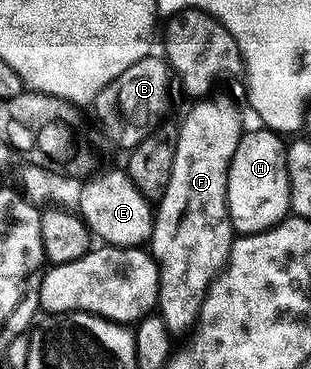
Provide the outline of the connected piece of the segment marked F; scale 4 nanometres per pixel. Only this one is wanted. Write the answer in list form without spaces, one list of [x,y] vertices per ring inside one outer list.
[[[225,97],[209,100],[198,100],[194,104],[197,106],[182,119],[181,125],[179,124],[171,179],[167,183],[167,191],[161,196],[161,200],[156,202],[153,215],[151,252],[159,271],[157,309],[165,320],[165,326],[173,335],[185,332],[188,334],[196,326],[205,297],[209,294],[218,273],[225,268],[235,240],[235,230],[229,218],[227,203],[227,171],[231,167],[235,147],[239,147],[239,139],[243,132],[241,113],[237,110],[236,103],[228,101]]]

